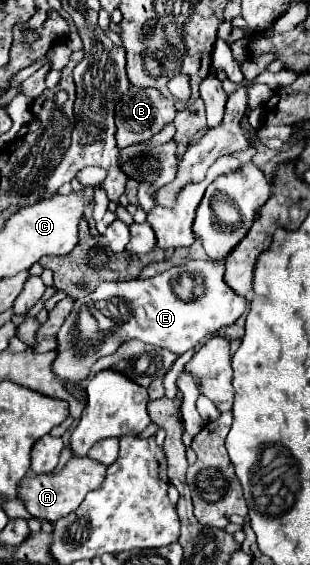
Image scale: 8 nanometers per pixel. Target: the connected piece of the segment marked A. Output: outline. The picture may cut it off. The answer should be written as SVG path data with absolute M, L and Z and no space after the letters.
M73 457L69 463L59 469L53 475L39 475L39 477L25 477L19 485L19 497L25 499L27 511L37 517L37 519L47 519L47 521L57 521L77 509L77 505L83 503L85 495L93 489L99 489L101 483L105 481L107 475L107 465L91 459L91 457Z

